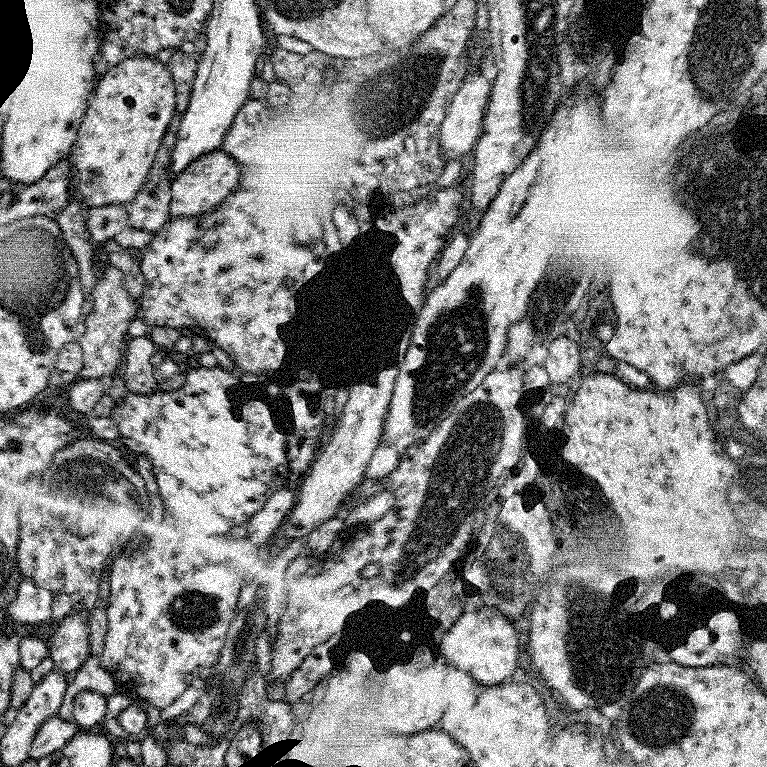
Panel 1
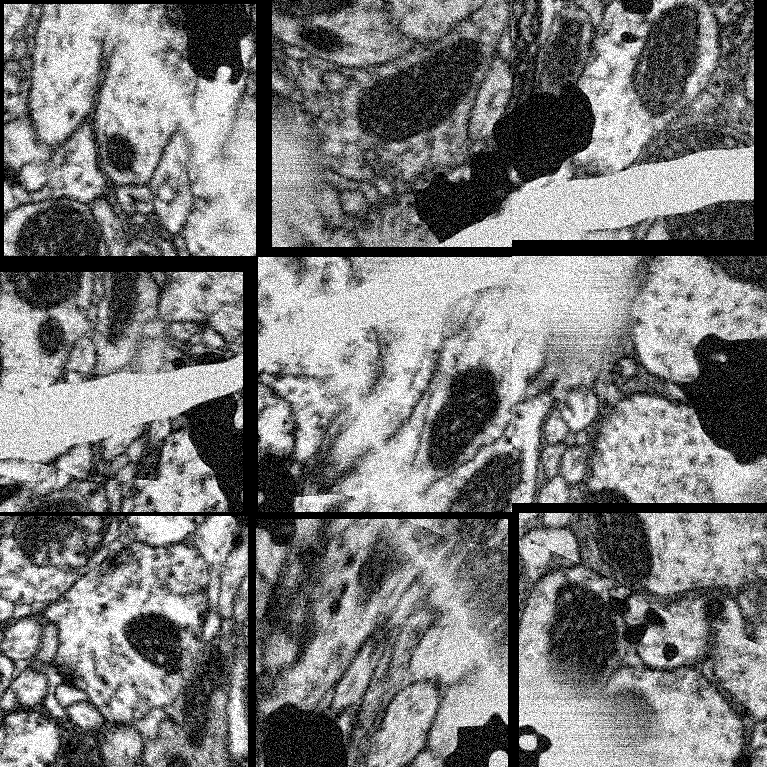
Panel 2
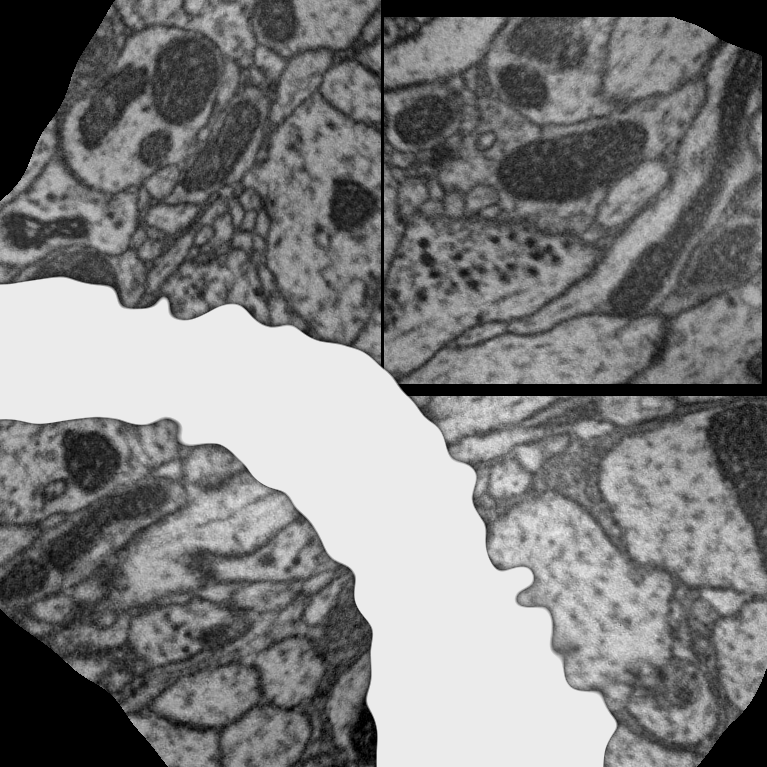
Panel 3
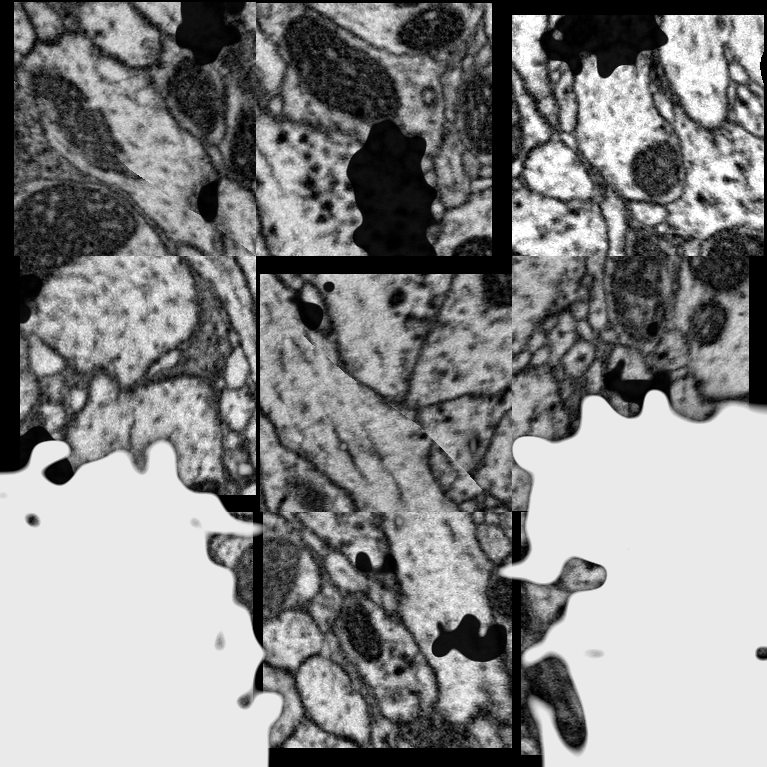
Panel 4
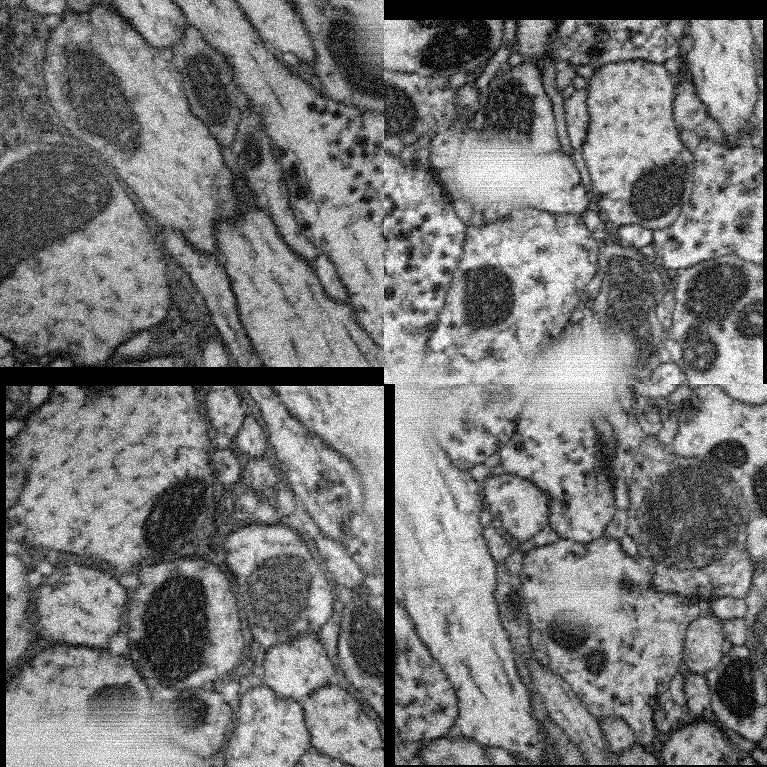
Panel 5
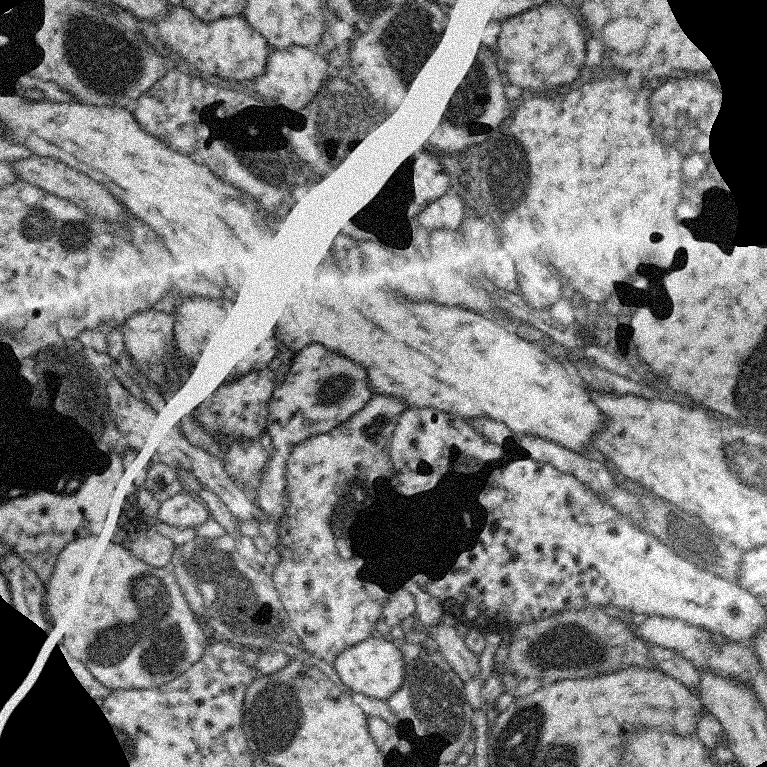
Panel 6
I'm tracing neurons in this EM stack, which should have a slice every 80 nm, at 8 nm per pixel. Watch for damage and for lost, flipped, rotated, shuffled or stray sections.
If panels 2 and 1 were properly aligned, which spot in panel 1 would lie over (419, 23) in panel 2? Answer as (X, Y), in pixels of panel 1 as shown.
(399, 16)

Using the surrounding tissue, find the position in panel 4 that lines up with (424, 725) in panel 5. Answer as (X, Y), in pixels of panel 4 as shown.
(407, 708)

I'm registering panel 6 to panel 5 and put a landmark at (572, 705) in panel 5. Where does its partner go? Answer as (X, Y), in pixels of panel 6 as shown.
(39, 180)

